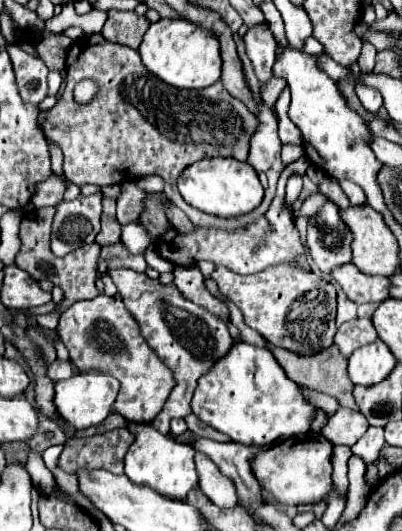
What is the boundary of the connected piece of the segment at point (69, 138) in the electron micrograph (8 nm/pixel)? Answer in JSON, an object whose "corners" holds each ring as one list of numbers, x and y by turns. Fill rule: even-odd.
{"corners":[[101,33,89,35,75,41,67,53,67,85,59,103,47,113,43,121,43,133,49,141,61,147,65,157,65,177,75,185,121,185,125,181,135,181,145,175,159,175,167,183,177,183,181,171,203,157,235,157,239,161,247,159,251,135,257,131,257,119,243,103,227,93,223,83,213,83,203,91,183,91,163,83,159,77,151,75,137,51,105,43],[91,77,99,83,101,91,89,105,79,105,73,101,73,87,77,81]]}

